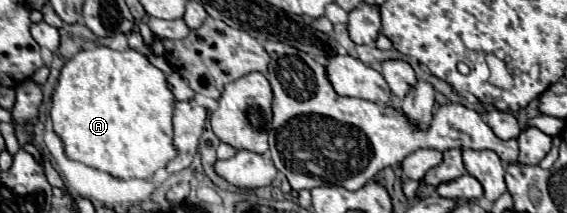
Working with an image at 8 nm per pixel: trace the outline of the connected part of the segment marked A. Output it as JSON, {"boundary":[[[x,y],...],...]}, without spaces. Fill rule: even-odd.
{"boundary":[[[95,46],[91,50],[77,52],[61,70],[57,90],[53,94],[51,120],[53,130],[63,140],[65,156],[69,160],[83,162],[91,168],[103,170],[119,180],[147,180],[166,168],[167,162],[177,154],[173,148],[173,104],[175,98],[167,88],[165,74],[149,64],[149,60],[137,50],[111,50],[107,46]]]}

